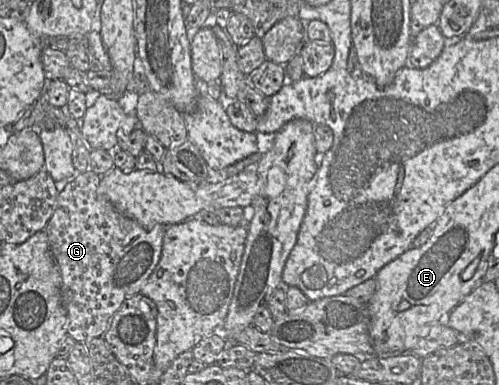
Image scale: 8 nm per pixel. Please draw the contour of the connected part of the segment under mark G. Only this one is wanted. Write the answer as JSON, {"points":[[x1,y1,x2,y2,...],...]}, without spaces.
{"points":[[91,170,76,173,72,179,61,184,56,208,43,229,62,276,61,296,68,314,68,334,81,343,102,337,122,303,141,292,160,260,164,234,167,226,170,226,156,225,152,229,146,229,122,215,99,193,100,180,101,176]]}

